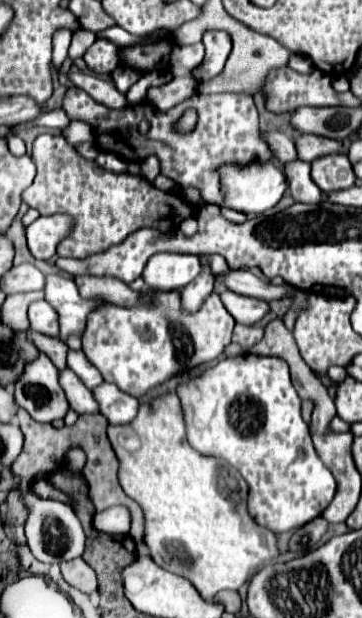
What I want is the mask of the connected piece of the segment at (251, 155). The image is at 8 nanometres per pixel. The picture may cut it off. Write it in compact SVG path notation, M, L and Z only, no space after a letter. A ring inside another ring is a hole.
M70 87L64 93L62 107L70 121L84 121L96 133L96 147L106 153L114 153L124 161L144 161L148 155L156 155L160 161L160 175L172 179L182 189L194 187L198 189L204 203L220 205L224 201L224 191L220 185L220 167L238 165L246 167L252 161L272 161L270 149L264 141L258 139L258 111L248 93L218 93L218 95L202 95L194 93L184 99L180 105L160 111L152 107L148 111L148 103L130 103L124 109L108 109L94 101L86 91L78 87ZM184 109L198 111L198 125L188 135L174 133L174 121L180 119ZM148 121L152 127L146 135L138 133L138 123Z

